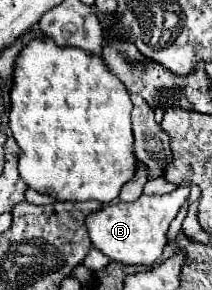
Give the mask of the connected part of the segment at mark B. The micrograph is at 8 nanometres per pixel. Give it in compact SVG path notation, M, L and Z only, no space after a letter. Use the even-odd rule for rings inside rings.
M177 187L167 195L141 195L133 203L111 203L103 209L87 215L87 229L93 247L105 253L111 261L127 265L151 267L163 253L169 223L177 217L181 205L187 201L189 189Z

